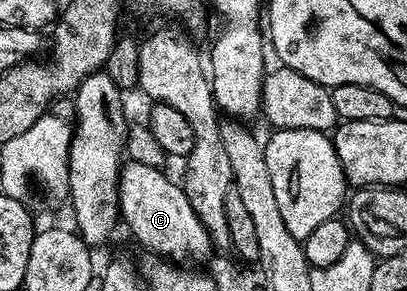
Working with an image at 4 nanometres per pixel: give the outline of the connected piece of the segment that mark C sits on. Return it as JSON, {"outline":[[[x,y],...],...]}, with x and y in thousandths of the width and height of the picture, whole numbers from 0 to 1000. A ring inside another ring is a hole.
{"outline":[[[305,553],[292,588],[292,732],[300,773],[322,787],[322,804],[373,876],[440,907],[447,887],[472,887],[489,907],[496,887],[523,873],[514,797],[494,770],[474,701],[455,674],[447,636],[400,601],[388,570],[359,570]]]}

